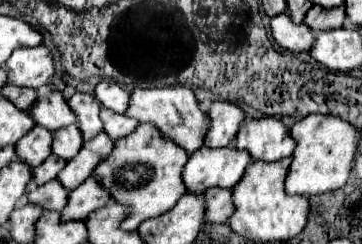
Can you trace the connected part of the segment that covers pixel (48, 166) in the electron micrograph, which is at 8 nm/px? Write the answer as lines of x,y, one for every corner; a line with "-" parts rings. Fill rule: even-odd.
49,155
49,157
43,161
43,165
37,165
37,167
31,169
33,181
35,181
37,185
43,185
43,183
55,179
57,173
59,173
59,169
63,169
63,165
65,165
65,161
63,161
61,157

